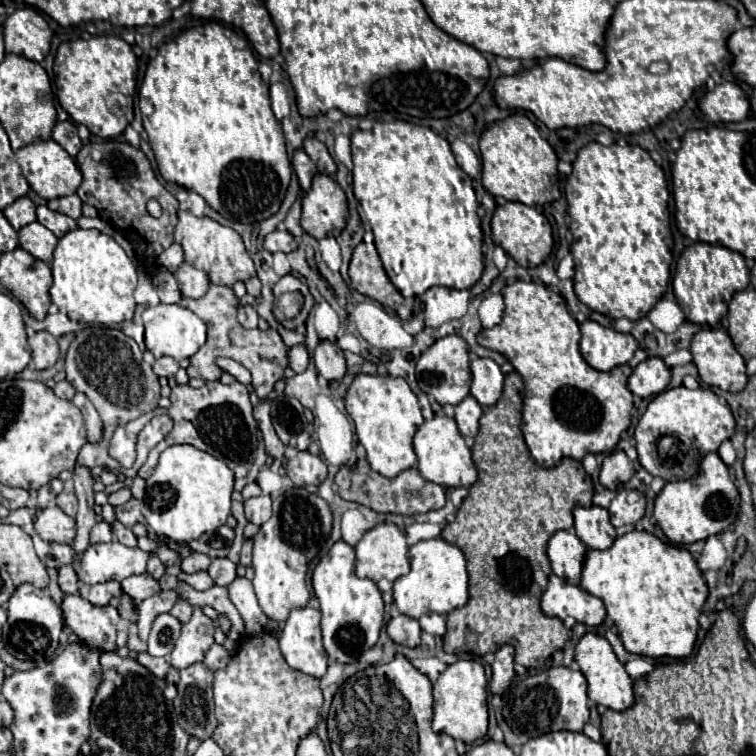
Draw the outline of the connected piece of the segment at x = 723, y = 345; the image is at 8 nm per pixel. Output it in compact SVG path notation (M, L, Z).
M720 328L700 330L692 338L690 352L694 356L694 364L696 364L698 374L700 374L704 384L720 388L720 390L728 390L728 392L742 392L746 388L746 384L748 384L746 360L738 354L738 350L734 348L734 344L732 344L732 340L730 340L726 330L720 330Z

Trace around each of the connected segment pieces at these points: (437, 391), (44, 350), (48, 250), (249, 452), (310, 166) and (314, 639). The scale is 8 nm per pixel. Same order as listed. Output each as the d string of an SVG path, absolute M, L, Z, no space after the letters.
M452 334L452 336L444 336L440 340L436 340L418 360L416 364L416 378L418 378L418 386L436 398L436 402L440 404L460 404L468 394L470 394L470 382L472 382L472 374L470 374L470 358L468 358L468 344L466 340L462 340L460 336Z
M36 332L28 338L28 344L32 348L32 362L38 370L50 368L56 364L60 350L58 350L58 338L50 332Z
M32 222L24 228L20 228L18 240L20 240L20 246L26 252L30 252L34 258L44 260L48 264L52 262L52 252L58 244L58 238L48 228L44 228L40 222Z
M216 380L200 388L176 386L172 388L170 402L172 406L166 410L166 414L170 414L170 418L174 420L174 428L158 446L150 450L148 460L138 470L140 478L146 480L154 472L160 452L174 444L192 444L198 450L204 450L216 456L218 460L222 460L236 474L236 478L248 476L250 466L254 462L254 450L260 444L260 430L258 430L256 420L252 418L252 404L248 400L248 390L244 384L234 382L234 384L224 386Z
M302 148L296 150L296 154L291 159L292 168L298 180L300 180L300 186L304 192L310 190L310 184L312 184L312 178L316 176L316 164L306 156L306 152Z
M314 608L292 610L280 636L280 652L290 668L322 678L328 668L328 654L320 636L320 612Z

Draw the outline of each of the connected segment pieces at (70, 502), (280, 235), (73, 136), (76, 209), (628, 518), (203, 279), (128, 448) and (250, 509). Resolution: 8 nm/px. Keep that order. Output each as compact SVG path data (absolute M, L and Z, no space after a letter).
M58 494L56 504L58 504L68 516L72 516L72 518L74 518L76 512L78 512L78 500L76 500L74 494Z
M274 230L264 238L264 248L270 252L292 252L296 246L294 236L286 230Z
M71 120L58 121L54 130L52 130L52 138L70 154L70 156L76 156L82 148L82 142L76 132L76 126Z
M72 194L72 196L64 196L64 198L58 198L58 212L78 220L82 216L82 202L78 198L78 194Z
M628 488L620 490L608 508L610 520L616 528L624 524L636 524L644 516L644 510L646 510L644 494Z
M186 262L178 268L174 278L176 278L178 286L180 286L182 296L186 296L186 298L200 298L200 296L204 296L206 290L208 290L208 284L210 284L206 272L198 270L198 268L194 268L194 266L186 264Z
M124 424L124 426L118 426L116 432L114 432L114 436L110 438L108 452L110 452L110 456L114 460L118 460L126 468L126 462L128 464L134 462L132 444L134 444L134 434L128 434L128 440L126 440L126 424Z
M262 494L262 496L254 496L250 500L244 502L244 508L246 508L246 518L254 524L264 524L270 516L272 516L272 500L270 496Z

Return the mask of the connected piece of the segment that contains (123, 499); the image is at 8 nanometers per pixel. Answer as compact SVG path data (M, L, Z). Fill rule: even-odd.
M123 487L117 492L112 493L108 496L108 503L113 507L120 504L125 504L132 497L131 490L128 487Z

